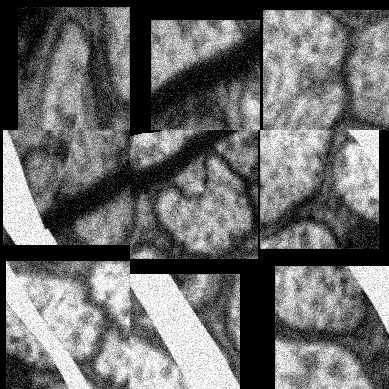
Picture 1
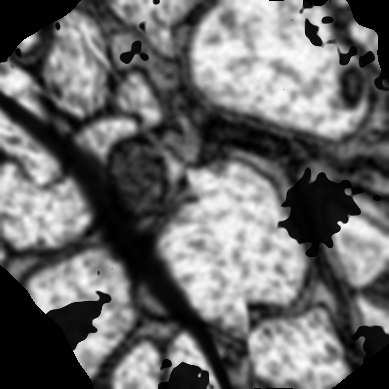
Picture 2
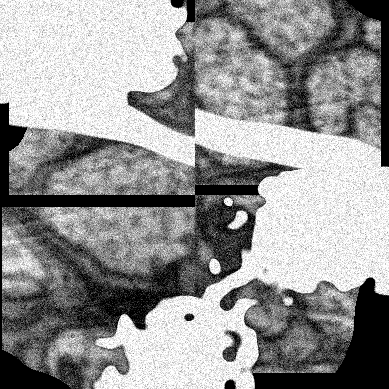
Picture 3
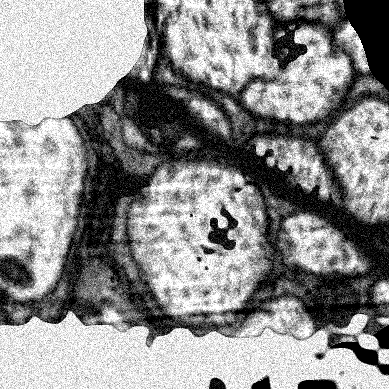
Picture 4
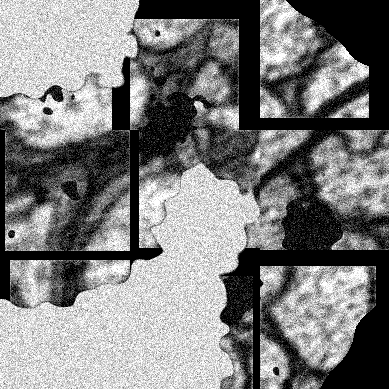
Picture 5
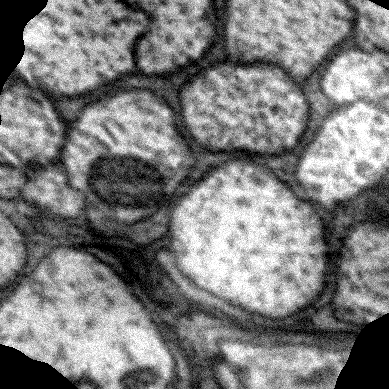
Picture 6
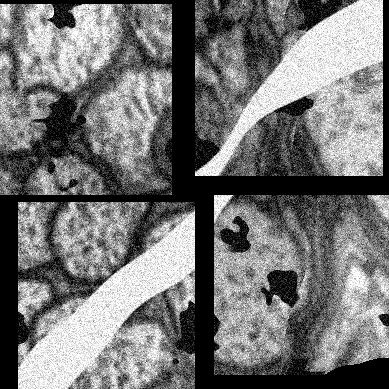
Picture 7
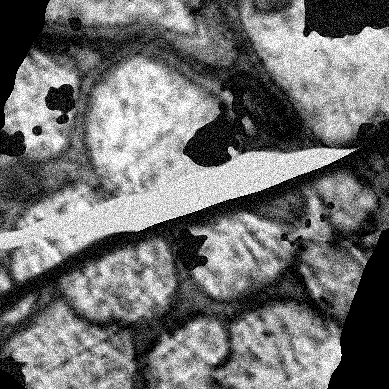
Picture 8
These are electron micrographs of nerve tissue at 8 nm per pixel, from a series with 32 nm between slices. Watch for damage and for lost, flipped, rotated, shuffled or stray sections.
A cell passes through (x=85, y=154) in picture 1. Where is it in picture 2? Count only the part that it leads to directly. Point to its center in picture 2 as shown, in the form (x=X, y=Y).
(x=78, y=70)

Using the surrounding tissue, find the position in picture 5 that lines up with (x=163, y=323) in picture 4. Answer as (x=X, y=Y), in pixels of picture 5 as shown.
(x=73, y=271)

